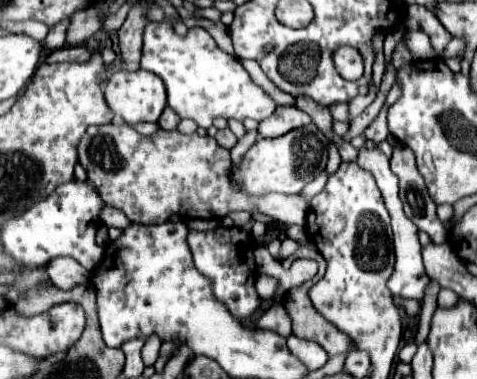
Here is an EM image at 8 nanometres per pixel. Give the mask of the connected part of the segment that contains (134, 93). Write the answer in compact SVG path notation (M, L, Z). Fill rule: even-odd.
M120 69L110 75L106 87L104 87L104 97L108 107L116 117L120 117L124 123L140 123L140 121L150 121L156 123L166 107L166 87L162 85L162 79L154 73L146 73L144 69L138 69L134 73Z

